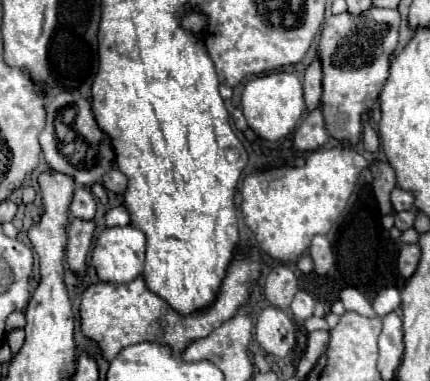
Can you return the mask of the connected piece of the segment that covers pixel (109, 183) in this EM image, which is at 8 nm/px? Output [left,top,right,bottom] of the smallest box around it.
[103,168,127,194]

